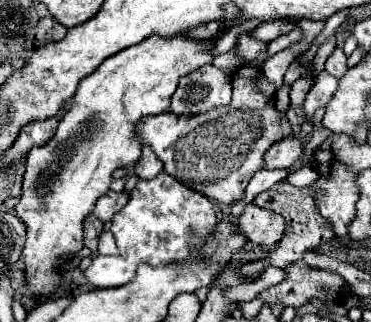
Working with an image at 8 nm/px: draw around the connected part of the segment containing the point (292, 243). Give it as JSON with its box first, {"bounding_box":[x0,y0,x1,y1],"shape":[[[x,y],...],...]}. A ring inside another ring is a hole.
{"bounding_box":[241,180,335,276],"shape":[[[281,180],[277,182],[273,188],[261,192],[255,200],[253,200],[257,206],[261,208],[267,208],[267,210],[273,210],[277,214],[281,214],[287,224],[289,224],[289,232],[285,234],[285,238],[273,248],[273,252],[269,254],[267,262],[249,262],[241,268],[241,272],[245,276],[255,276],[255,274],[261,274],[267,266],[279,266],[279,268],[285,268],[287,264],[295,262],[301,258],[301,254],[305,250],[311,250],[311,248],[317,248],[321,242],[329,242],[335,238],[333,234],[333,226],[329,226],[329,222],[325,222],[325,218],[321,218],[321,214],[317,214],[317,204],[313,202],[313,190],[297,190],[295,186],[291,186],[287,180]],[[297,192],[307,192],[307,202],[305,202],[305,196],[303,194],[297,194]]]}

